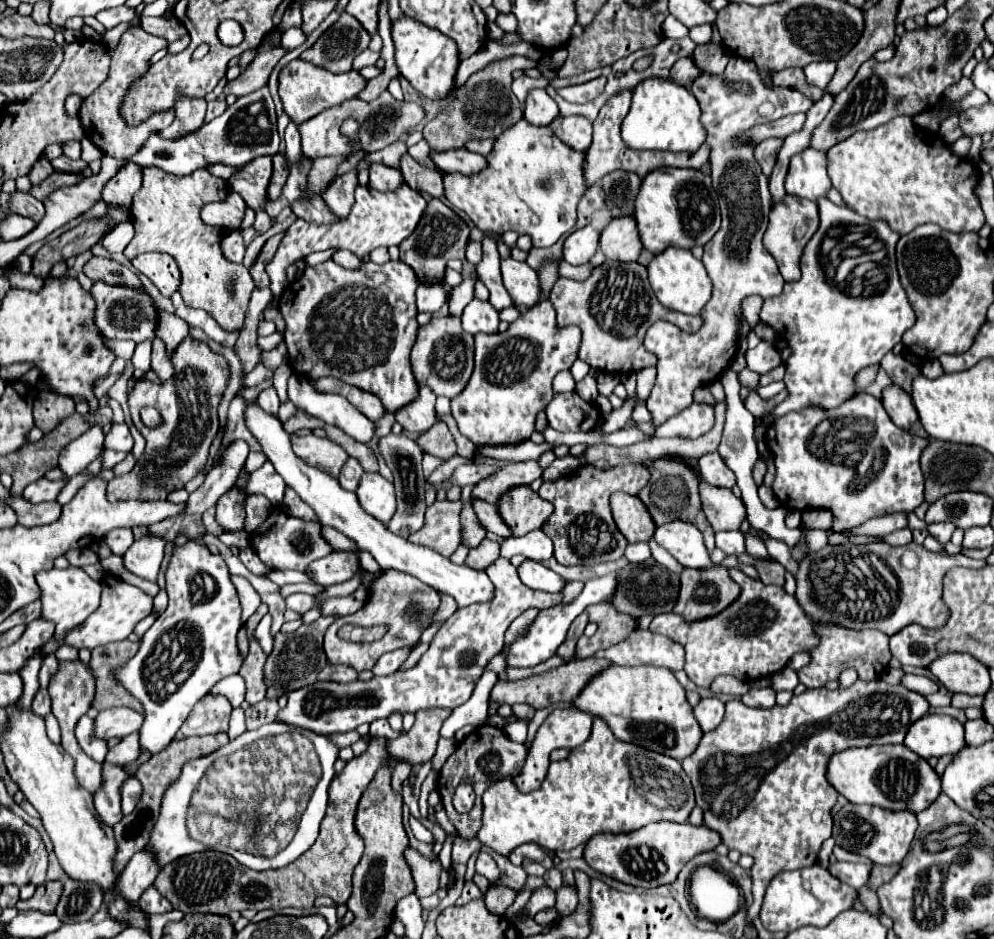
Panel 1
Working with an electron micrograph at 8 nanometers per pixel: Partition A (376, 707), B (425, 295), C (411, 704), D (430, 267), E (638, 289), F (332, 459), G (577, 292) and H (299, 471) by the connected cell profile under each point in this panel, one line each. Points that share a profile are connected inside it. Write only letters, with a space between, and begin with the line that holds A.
A C
B
D
E G
F
H

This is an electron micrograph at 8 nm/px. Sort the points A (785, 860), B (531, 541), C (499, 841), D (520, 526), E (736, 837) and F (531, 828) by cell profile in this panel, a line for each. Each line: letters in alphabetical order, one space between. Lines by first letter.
A E
B
C F
D

